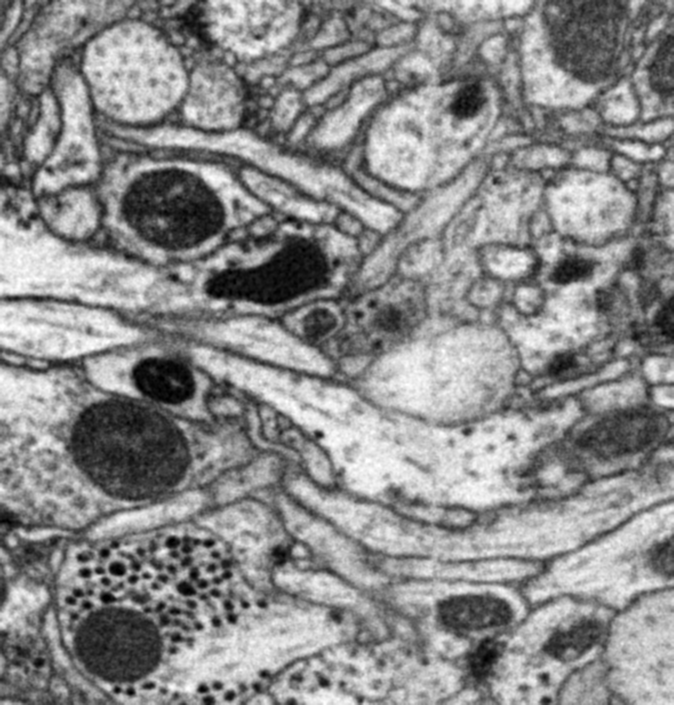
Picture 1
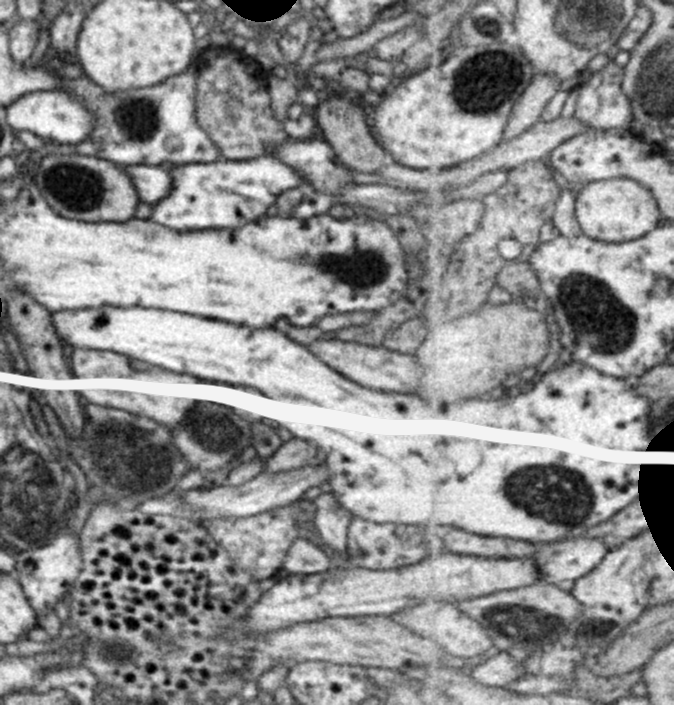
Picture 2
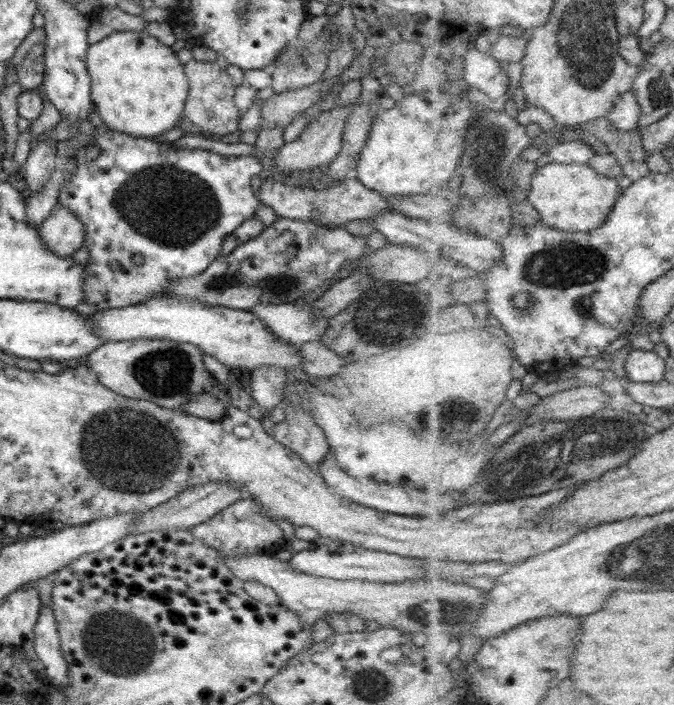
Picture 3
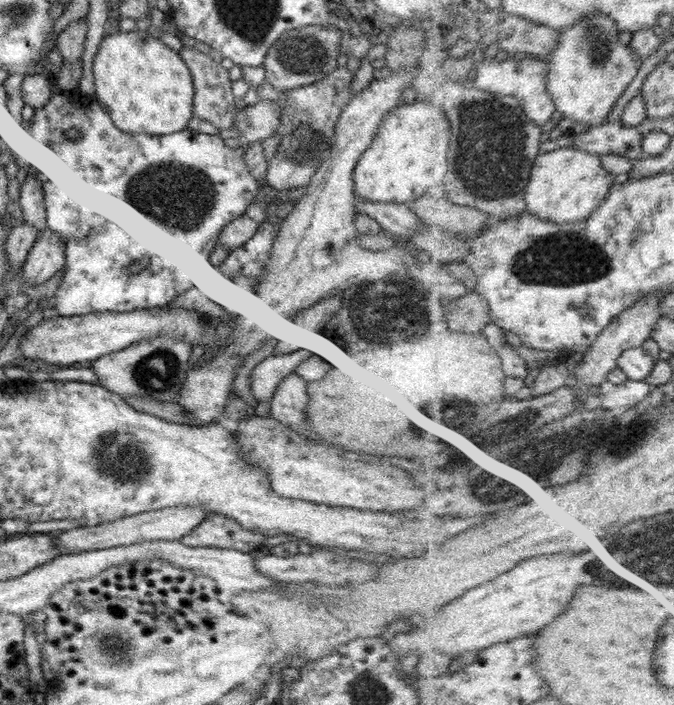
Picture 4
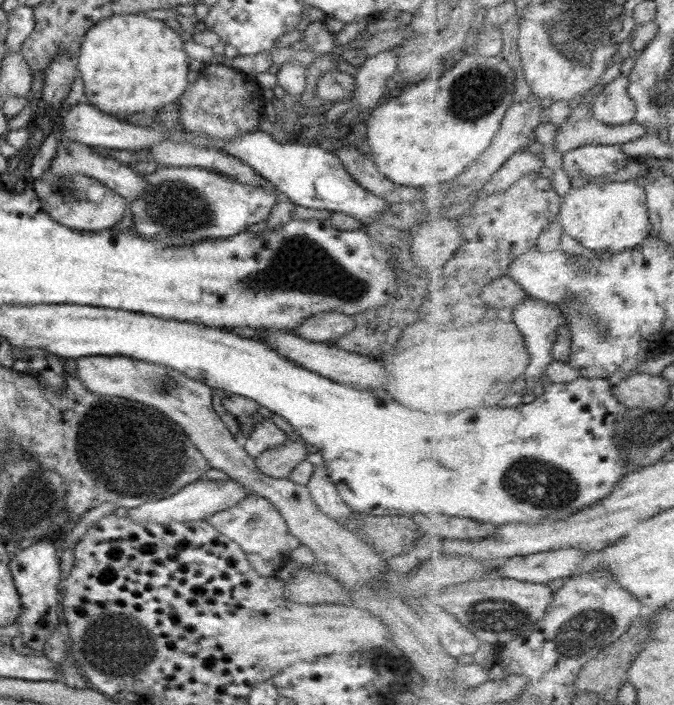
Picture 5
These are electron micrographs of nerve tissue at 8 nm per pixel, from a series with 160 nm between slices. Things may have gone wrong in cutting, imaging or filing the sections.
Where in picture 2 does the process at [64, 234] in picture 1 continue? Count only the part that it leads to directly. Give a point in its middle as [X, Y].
[88, 189]

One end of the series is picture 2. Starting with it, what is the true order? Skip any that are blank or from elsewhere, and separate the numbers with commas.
2, 5, 1, 3, 4

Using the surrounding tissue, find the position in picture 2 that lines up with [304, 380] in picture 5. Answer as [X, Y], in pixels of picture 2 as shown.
[305, 372]

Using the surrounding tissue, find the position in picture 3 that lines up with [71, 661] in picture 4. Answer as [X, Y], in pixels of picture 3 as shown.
[75, 655]

